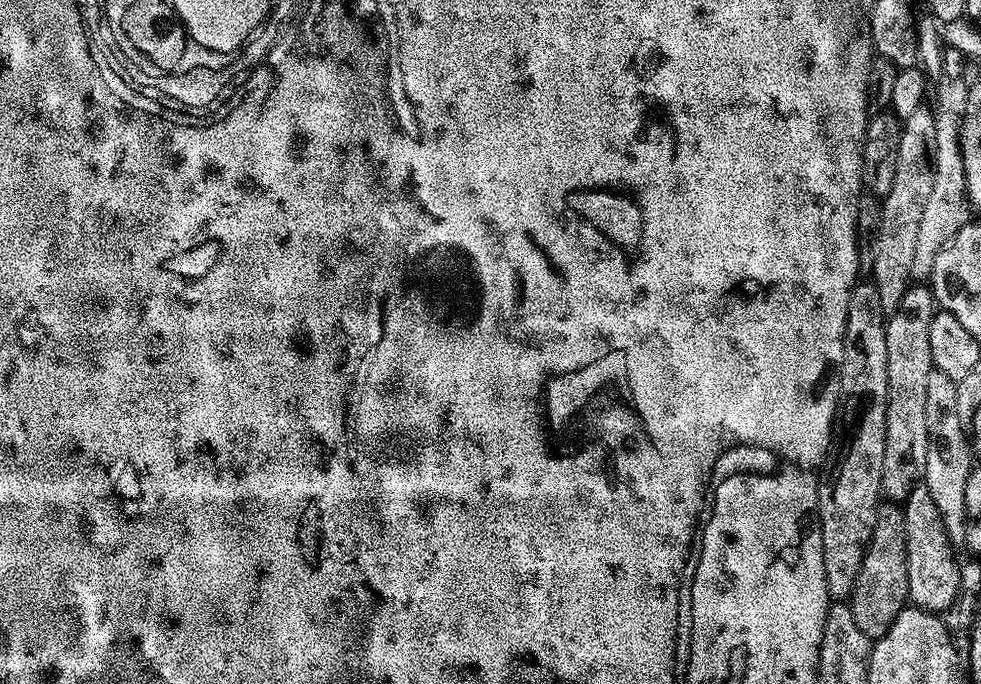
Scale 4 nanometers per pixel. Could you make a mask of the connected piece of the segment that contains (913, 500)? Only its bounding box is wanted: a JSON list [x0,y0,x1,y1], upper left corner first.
[902,486,960,614]

